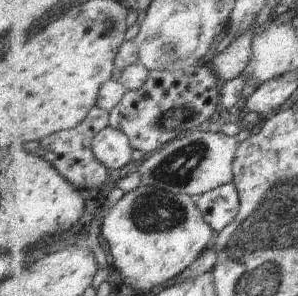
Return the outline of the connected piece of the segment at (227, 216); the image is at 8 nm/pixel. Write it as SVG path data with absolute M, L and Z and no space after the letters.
M234 183L217 187L193 199L216 233L231 225L239 215L240 196Z

